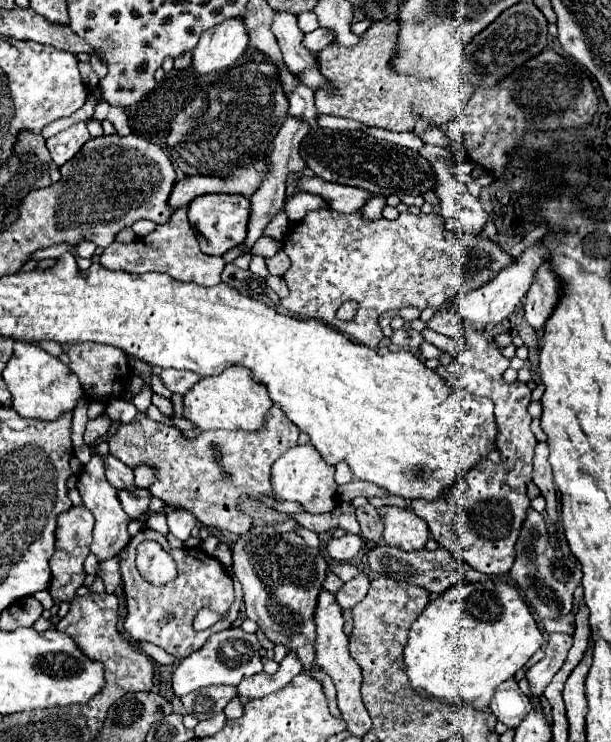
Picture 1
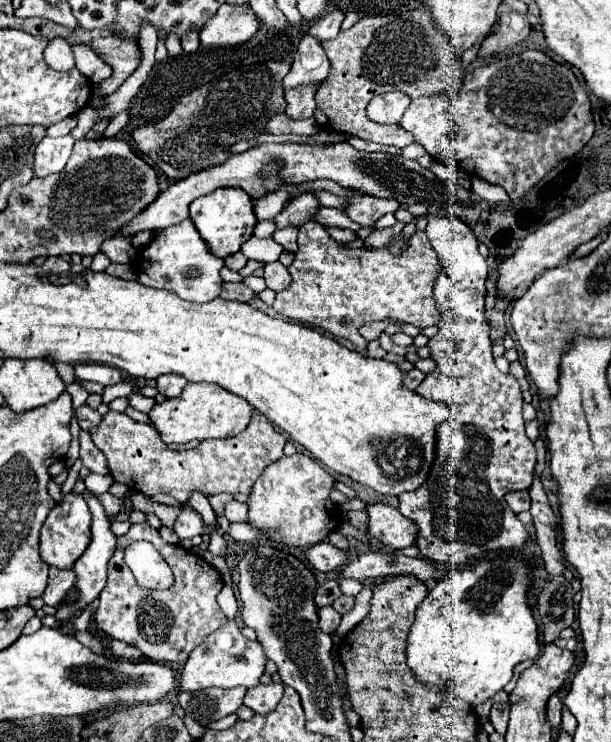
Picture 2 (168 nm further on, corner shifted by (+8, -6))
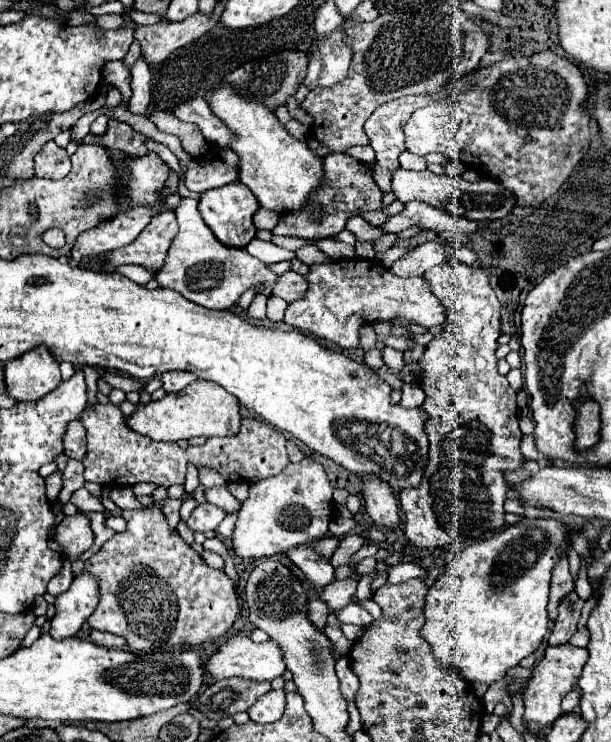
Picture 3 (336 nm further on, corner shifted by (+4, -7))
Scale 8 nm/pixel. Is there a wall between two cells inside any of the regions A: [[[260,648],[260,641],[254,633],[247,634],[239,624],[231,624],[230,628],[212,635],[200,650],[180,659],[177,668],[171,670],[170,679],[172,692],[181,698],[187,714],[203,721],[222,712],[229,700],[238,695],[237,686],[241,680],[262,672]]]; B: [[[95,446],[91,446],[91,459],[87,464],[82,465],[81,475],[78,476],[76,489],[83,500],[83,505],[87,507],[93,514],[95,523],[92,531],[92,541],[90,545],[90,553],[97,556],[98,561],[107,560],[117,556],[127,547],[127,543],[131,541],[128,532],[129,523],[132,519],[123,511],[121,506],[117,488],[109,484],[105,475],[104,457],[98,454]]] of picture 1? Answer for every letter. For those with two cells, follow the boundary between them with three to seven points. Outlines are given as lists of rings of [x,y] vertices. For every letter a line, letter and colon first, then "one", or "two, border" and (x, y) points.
A: two, border (236, 687), (228, 684), (212, 684), (194, 689), (181, 698)
B: one

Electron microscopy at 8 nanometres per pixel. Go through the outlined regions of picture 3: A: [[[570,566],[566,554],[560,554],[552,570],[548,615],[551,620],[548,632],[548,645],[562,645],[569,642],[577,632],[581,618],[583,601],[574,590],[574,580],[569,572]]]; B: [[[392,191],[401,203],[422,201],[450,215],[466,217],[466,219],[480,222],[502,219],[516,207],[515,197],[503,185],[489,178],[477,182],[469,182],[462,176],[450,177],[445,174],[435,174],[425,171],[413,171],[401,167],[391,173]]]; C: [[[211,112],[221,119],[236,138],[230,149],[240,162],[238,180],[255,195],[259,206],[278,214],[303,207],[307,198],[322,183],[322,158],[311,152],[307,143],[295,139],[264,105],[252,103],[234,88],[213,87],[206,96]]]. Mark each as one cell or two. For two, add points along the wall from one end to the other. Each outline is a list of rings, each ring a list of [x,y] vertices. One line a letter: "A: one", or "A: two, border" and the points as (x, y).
A: two, border (573, 590), (570, 590), (559, 601), (556, 606), (557, 613), (551, 621)
B: one
C: one

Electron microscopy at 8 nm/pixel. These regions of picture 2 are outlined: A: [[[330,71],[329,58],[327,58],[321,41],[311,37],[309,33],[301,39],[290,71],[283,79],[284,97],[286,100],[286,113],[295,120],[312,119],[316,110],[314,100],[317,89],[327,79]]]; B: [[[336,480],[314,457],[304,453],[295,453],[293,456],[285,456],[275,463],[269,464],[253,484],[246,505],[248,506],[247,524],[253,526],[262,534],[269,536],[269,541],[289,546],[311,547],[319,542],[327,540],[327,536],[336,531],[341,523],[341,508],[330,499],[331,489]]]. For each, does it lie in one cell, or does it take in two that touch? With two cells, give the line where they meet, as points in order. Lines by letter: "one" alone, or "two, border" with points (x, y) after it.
A: two, border (321, 83), (314, 81), (309, 84), (299, 84), (296, 87), (285, 90)
B: one

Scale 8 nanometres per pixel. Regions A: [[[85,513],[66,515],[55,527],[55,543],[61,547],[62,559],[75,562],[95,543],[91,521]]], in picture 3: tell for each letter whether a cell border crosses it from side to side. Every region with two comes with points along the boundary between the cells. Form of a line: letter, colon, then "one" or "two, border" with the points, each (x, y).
A: one

